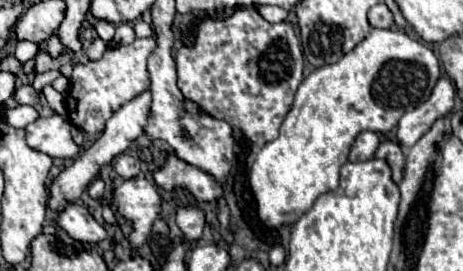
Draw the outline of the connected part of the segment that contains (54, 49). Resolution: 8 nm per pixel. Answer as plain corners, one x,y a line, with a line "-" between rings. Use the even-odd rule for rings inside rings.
57,32
47,40
45,46
47,46
47,52
49,52
53,58
57,58
57,56
63,54
63,50
65,50
65,46
63,46
63,42
61,42
61,38
59,38

